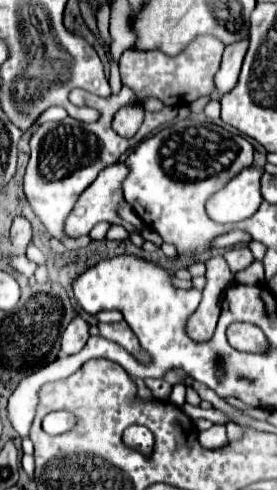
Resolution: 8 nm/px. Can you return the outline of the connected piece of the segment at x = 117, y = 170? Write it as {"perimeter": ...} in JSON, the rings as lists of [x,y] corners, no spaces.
{"perimeter":[[[115,163],[107,169],[103,169],[99,173],[99,177],[81,193],[79,201],[75,203],[75,209],[71,211],[71,215],[67,217],[65,221],[65,235],[71,237],[71,239],[77,239],[77,237],[83,237],[83,235],[89,235],[89,231],[101,223],[101,221],[107,221],[107,223],[113,223],[113,225],[125,225],[129,231],[135,231],[135,227],[127,225],[123,219],[119,219],[117,215],[117,205],[123,201],[123,191],[121,191],[121,183],[123,179],[127,177],[127,167],[123,163]]]}

